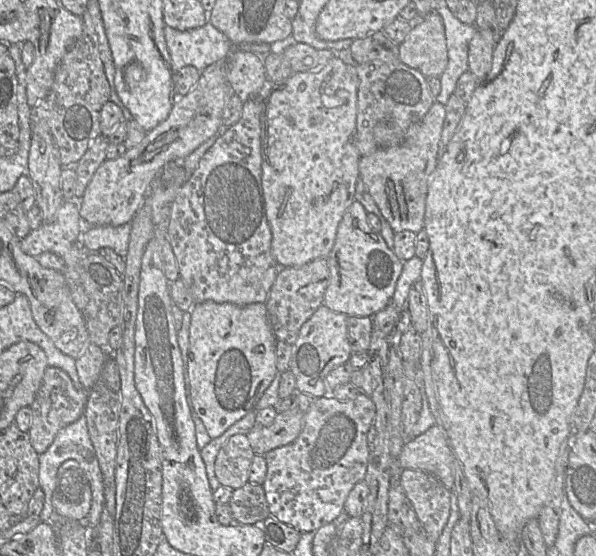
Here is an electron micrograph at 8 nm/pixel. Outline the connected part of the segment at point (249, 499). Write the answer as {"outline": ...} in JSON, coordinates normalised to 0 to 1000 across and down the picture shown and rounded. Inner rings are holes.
{"outline":[[[414,867],[408,876],[393,879],[384,910],[398,942],[438,942],[453,926],[443,879],[435,871]]]}

